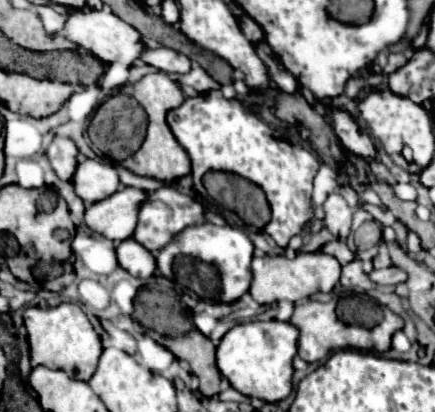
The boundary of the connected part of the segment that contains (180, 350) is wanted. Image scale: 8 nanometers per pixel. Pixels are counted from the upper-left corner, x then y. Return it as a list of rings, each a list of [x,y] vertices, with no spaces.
[[[154,330],[146,334],[154,338],[158,344],[166,346],[176,358],[186,360],[190,364],[192,372],[200,380],[200,392],[204,396],[216,396],[220,392],[222,374],[216,366],[216,346],[210,338],[206,338],[202,332],[188,332],[186,336],[182,336],[182,340],[162,336]]]

